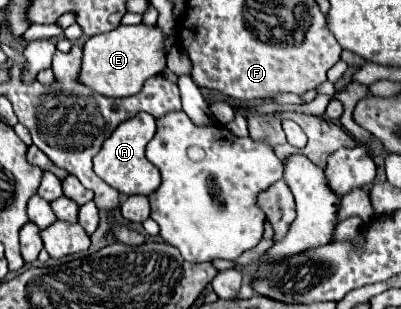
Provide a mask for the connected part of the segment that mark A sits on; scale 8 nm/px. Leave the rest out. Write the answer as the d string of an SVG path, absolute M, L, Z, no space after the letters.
M139 112L137 116L119 124L119 128L103 142L99 154L93 158L95 174L103 182L107 182L109 186L113 186L115 190L119 190L121 194L127 194L127 196L131 196L131 194L149 196L151 192L155 192L161 184L159 170L145 158L145 146L155 136L155 132L157 132L157 120L147 112Z

